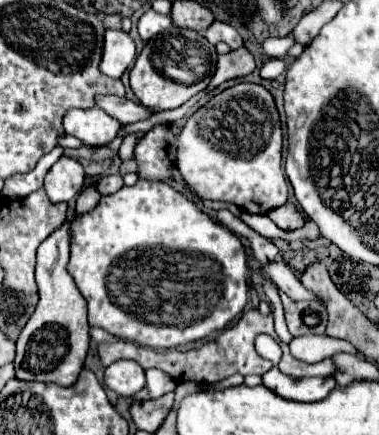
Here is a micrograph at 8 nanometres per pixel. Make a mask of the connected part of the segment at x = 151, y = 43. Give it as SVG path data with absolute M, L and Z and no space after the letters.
M169 29L149 39L131 69L131 89L153 113L175 109L189 97L201 93L215 73L215 47L197 31Z

